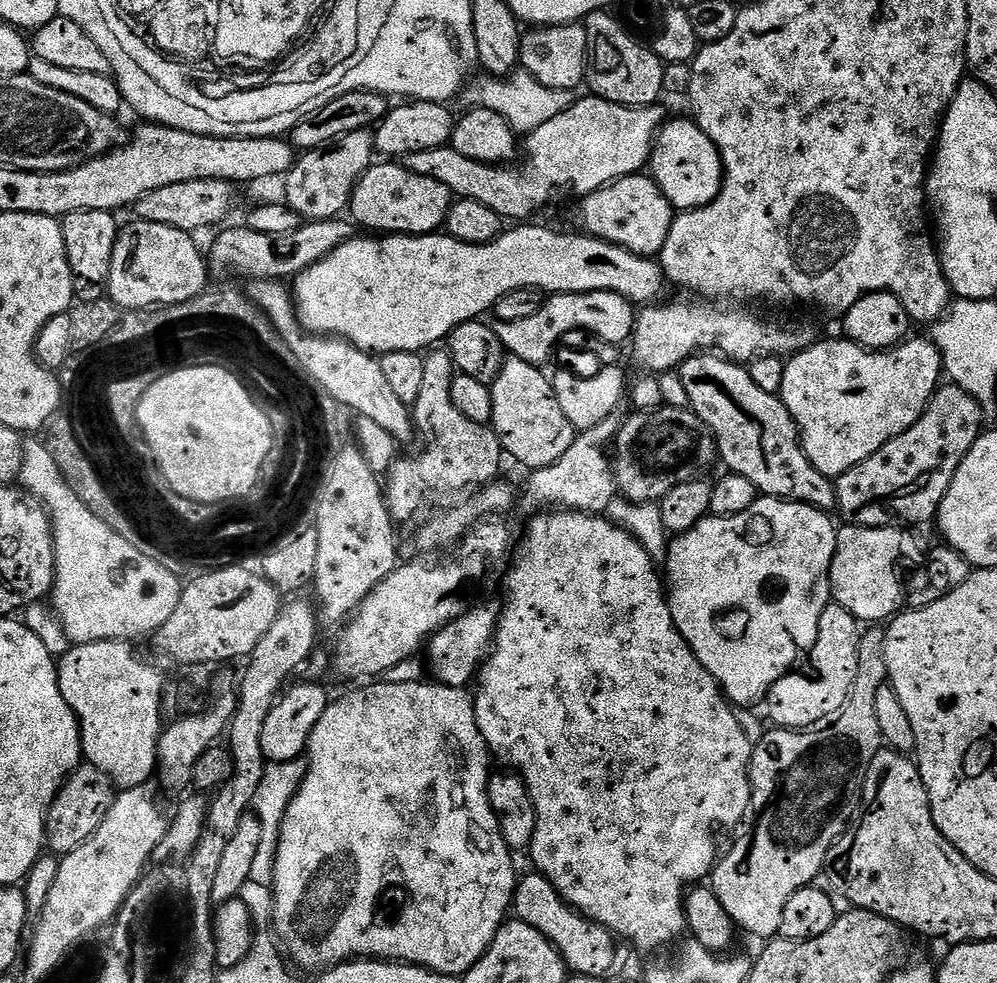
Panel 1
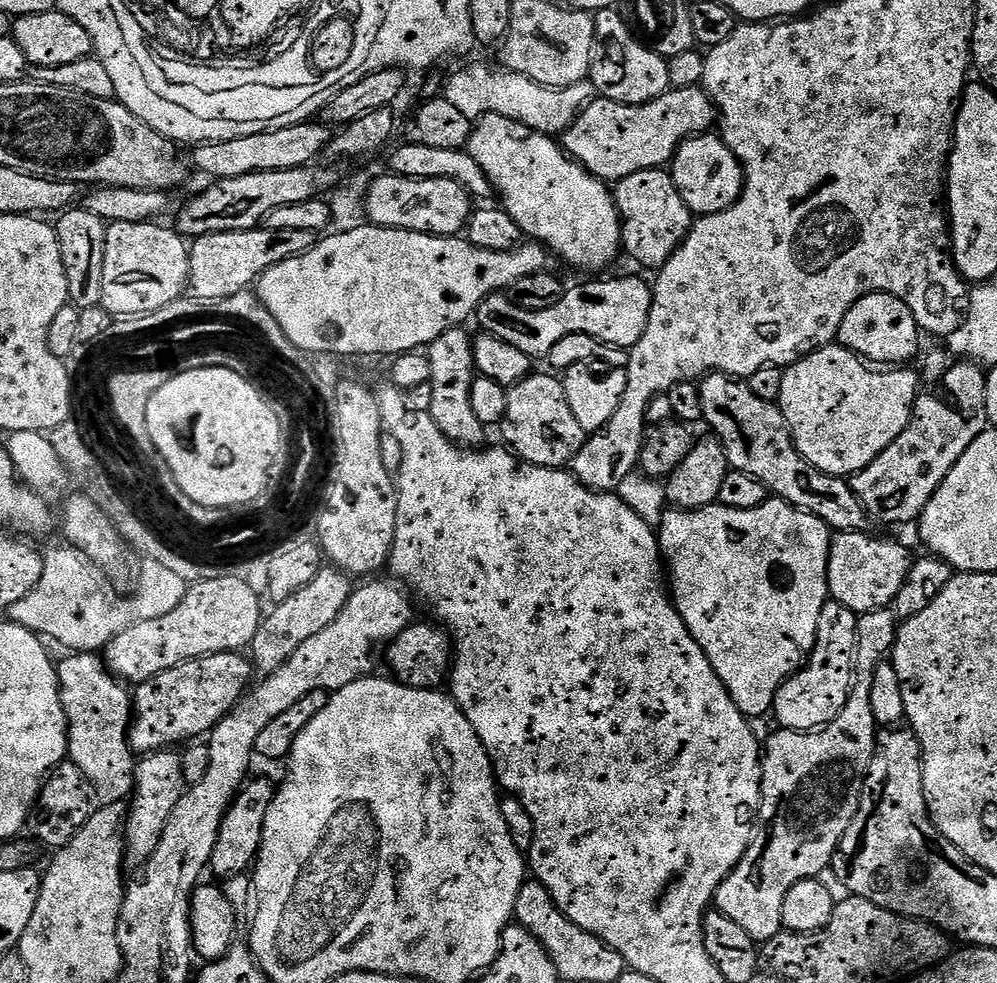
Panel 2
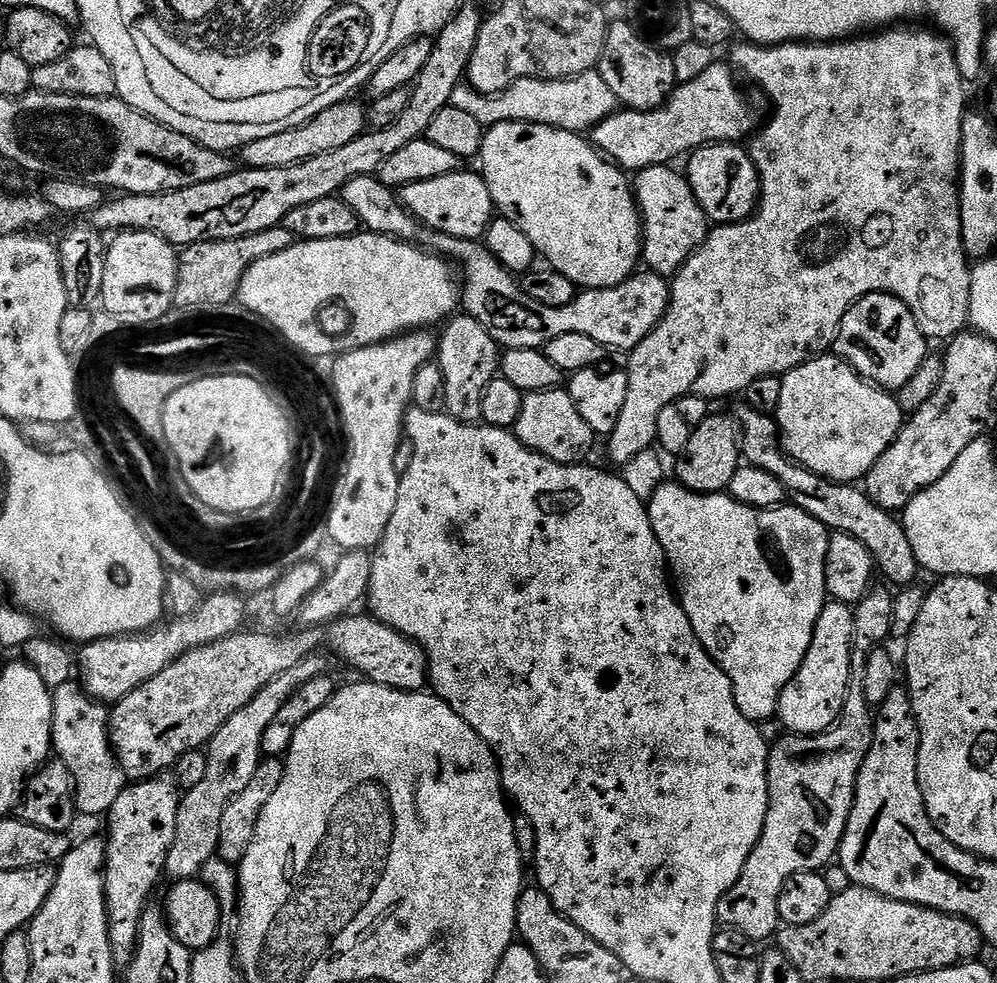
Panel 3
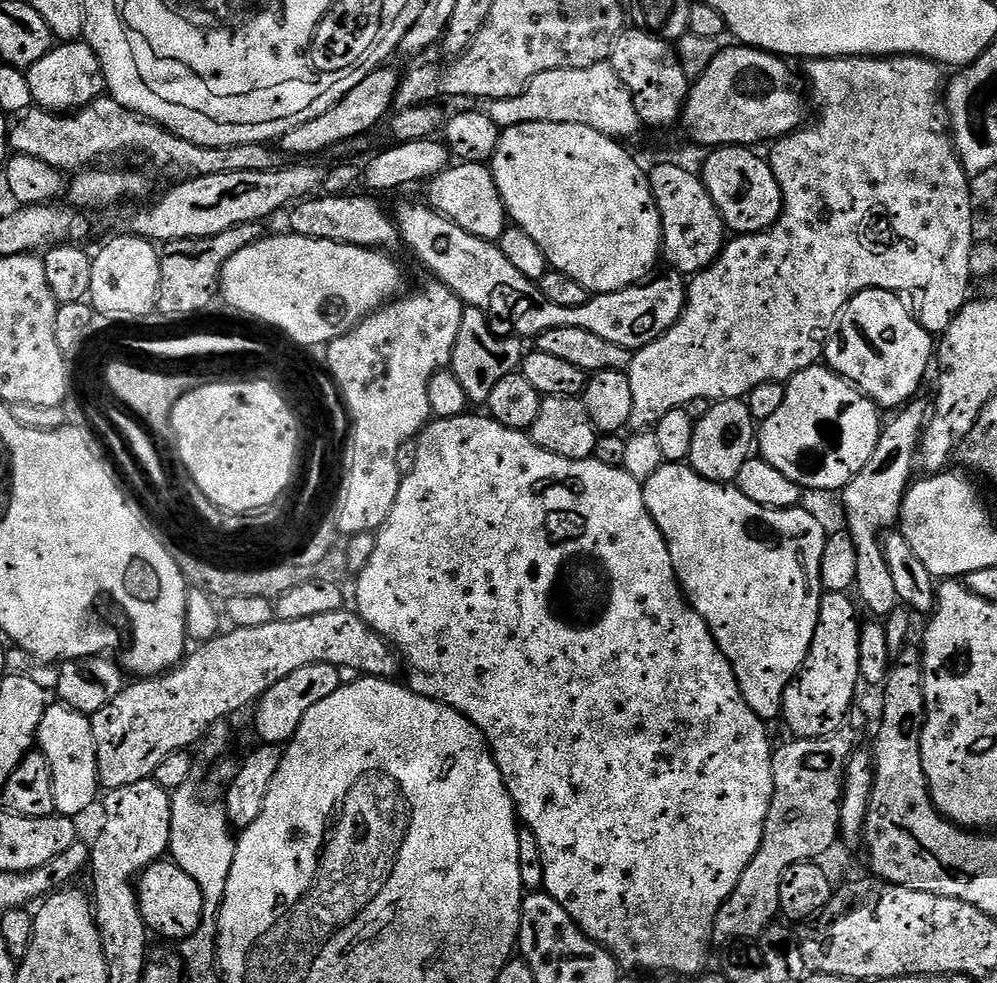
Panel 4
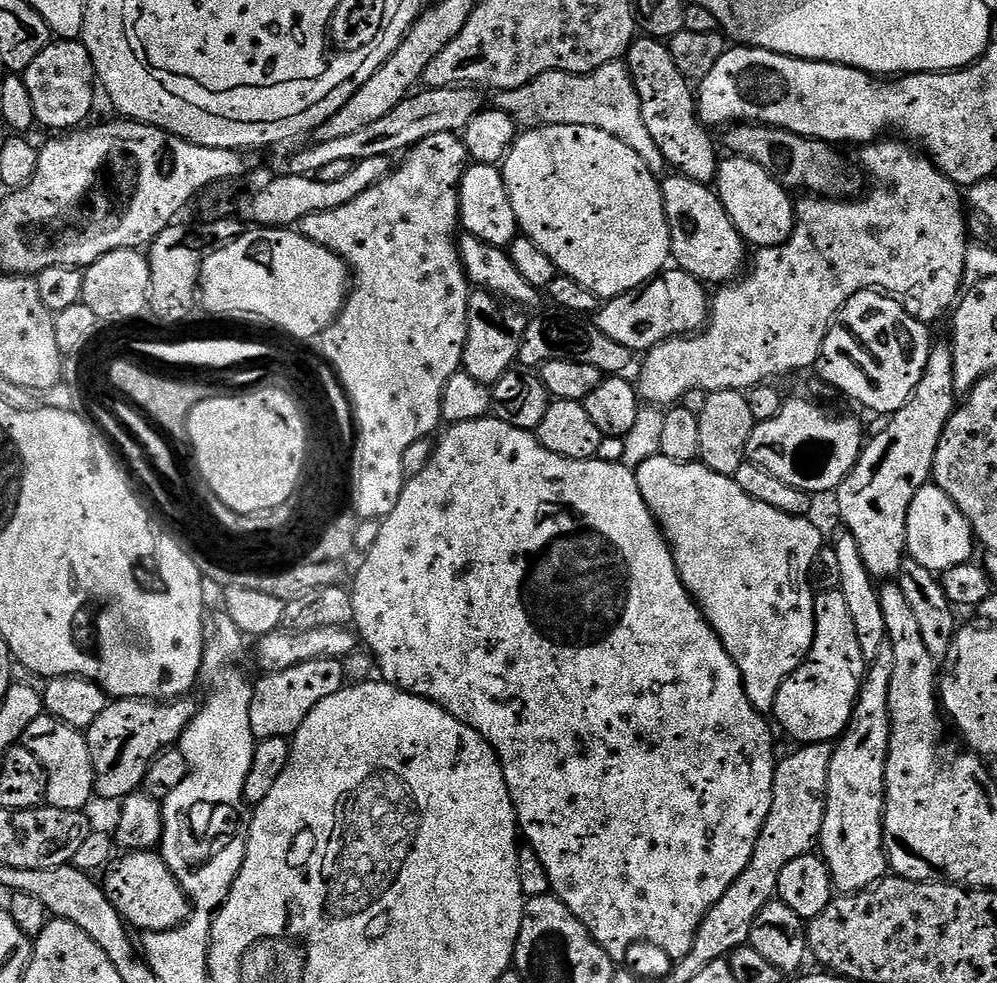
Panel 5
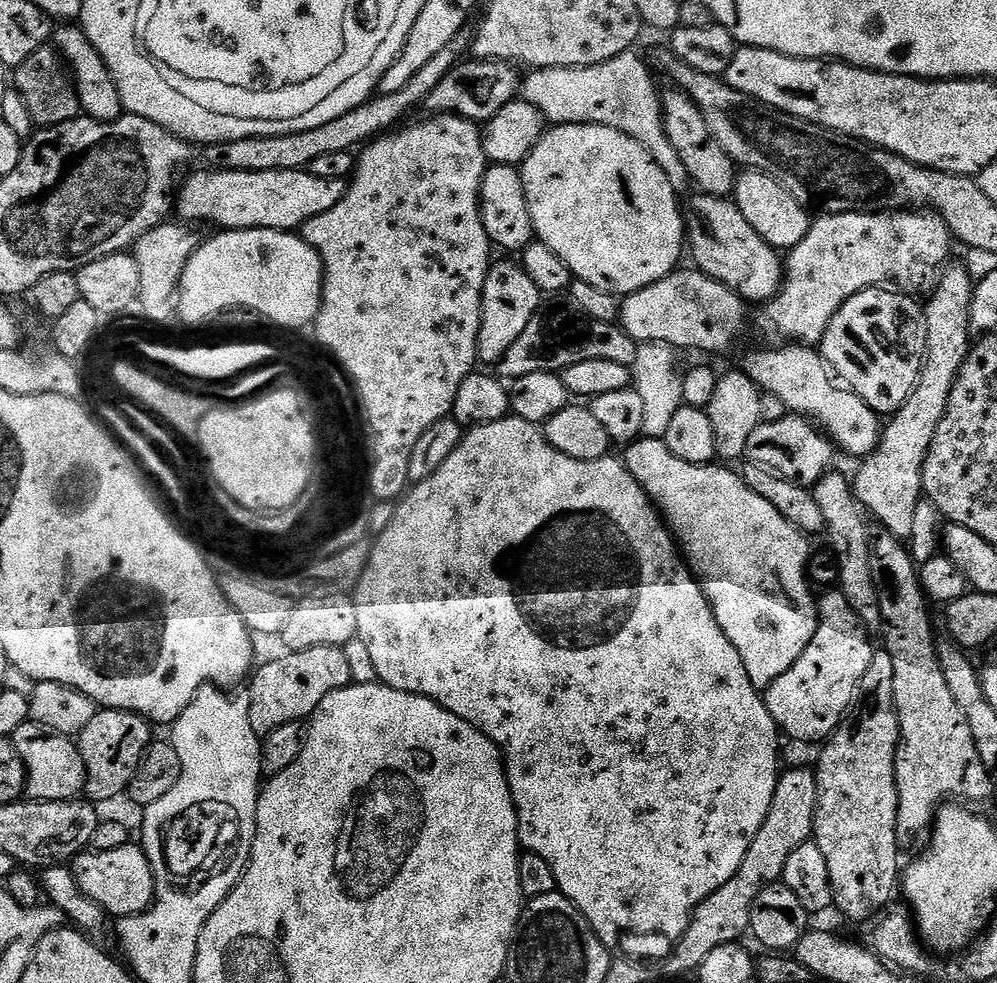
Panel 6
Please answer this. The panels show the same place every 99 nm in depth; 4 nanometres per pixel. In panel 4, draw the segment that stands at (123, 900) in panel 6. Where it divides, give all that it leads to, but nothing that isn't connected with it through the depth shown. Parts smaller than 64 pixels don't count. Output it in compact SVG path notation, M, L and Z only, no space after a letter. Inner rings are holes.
M171 859L157 860L145 872L141 872L136 893L142 910L142 918L146 922L149 933L156 935L157 932L164 940L183 942L189 940L200 929L200 923L204 920L202 890L198 890L198 882L194 882L194 878L190 878L190 874L186 874L186 870L179 868Z

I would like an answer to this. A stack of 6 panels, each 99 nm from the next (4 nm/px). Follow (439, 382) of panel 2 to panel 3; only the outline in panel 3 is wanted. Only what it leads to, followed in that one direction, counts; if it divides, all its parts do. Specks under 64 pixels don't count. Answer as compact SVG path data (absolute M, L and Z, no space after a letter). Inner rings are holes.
M456 314L443 325L444 333L439 333L435 363L442 370L444 383L443 411L461 420L463 424L475 424L482 414L482 394L500 371L501 345L487 332L474 317Z

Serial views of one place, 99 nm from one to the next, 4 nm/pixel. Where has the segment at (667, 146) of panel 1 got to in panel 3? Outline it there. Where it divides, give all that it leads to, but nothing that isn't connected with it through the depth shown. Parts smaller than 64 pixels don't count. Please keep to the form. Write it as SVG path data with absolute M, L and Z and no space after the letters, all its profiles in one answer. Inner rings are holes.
M736 142L705 144L703 148L697 148L691 153L687 160L686 175L690 182L690 190L694 190L694 198L698 198L698 206L713 225L737 224L739 220L747 220L755 213L756 205L760 202L760 175L747 147Z

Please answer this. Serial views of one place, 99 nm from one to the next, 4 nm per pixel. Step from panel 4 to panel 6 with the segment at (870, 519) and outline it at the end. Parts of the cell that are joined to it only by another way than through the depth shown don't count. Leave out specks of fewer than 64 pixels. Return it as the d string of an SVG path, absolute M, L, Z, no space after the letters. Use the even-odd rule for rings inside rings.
M948 266L940 273L940 280L927 297L928 305L923 305L924 325L926 326L926 346L924 361L920 367L920 377L916 380L916 385L912 393L906 398L906 402L891 417L892 420L883 425L880 433L880 442L876 449L863 457L860 469L854 475L854 493L856 501L865 513L873 521L880 523L879 527L892 536L896 536L901 542L907 541L914 530L914 510L922 502L922 470L930 450L930 442L934 442L934 430L938 430L938 422L946 414L946 406L950 402L950 390L954 390L954 382L962 370L962 366L968 357L970 339L970 306L972 305L972 289L974 287L974 276L964 268L952 268Z

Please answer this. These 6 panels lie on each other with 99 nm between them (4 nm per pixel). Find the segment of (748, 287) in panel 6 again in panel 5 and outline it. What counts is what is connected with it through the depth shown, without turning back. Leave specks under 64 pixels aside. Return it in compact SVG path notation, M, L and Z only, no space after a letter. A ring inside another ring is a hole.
M668 174L662 180L662 198L672 235L671 259L675 267L708 286L723 286L745 271L746 245L742 234L738 234L734 222L730 222L730 214L726 214L726 206L722 206L709 185Z

